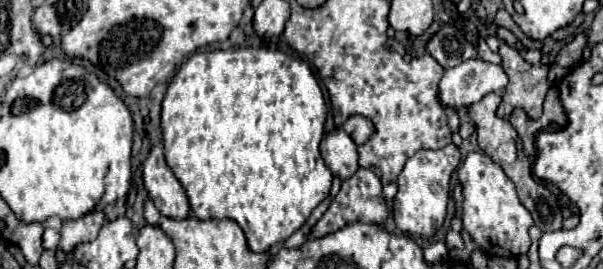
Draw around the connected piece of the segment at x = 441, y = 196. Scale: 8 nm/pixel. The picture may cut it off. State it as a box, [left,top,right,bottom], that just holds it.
[393,144,459,238]

